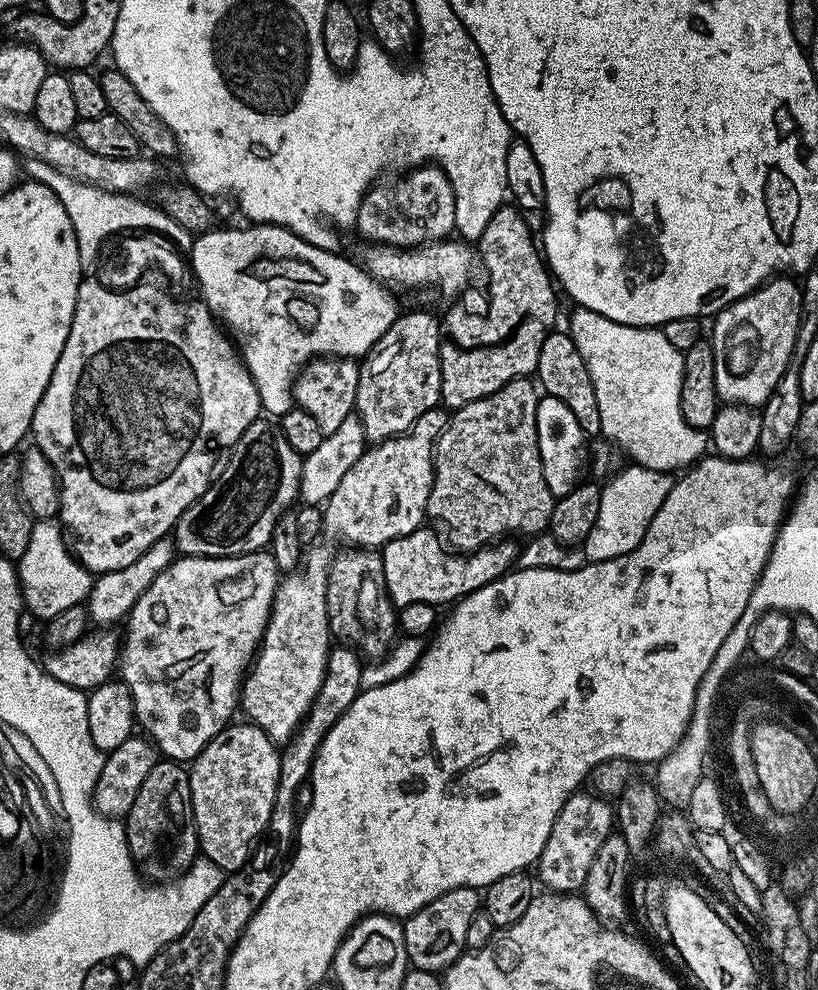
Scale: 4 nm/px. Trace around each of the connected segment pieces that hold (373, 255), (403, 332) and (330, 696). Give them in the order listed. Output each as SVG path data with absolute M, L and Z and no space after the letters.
M449 238L447 240L434 240L430 244L417 244L415 248L395 248L389 244L369 243L368 249L364 252L362 267L377 282L386 288L404 292L416 292L419 288L429 288L432 292L441 292L444 296L456 296L468 284L468 279L472 276L472 267L477 267L478 256L471 243L459 238Z
M408 312L397 316L395 322L390 326L390 330L386 330L386 334L382 334L382 338L378 338L378 342L368 351L368 355L359 361L360 377L358 378L358 394L356 395L355 415L360 417L362 422L362 430L366 430L366 438L369 442L379 442L388 440L392 436L399 436L402 432L407 432L411 428L412 423L418 418L422 418L422 414L426 414L432 408L437 407L441 403L440 398L440 320L432 317L428 312Z
M336 646L328 653L326 670L322 678L322 686L318 686L318 694L310 706L310 710L302 718L300 725L291 740L280 748L280 765L278 766L278 790L274 790L274 810L270 810L270 822L266 829L267 839L272 839L276 844L293 843L298 831L298 808L296 812L296 799L300 791L305 791L309 783L314 758L322 746L322 738L330 734L330 726L350 710L356 695L362 690L360 679L362 678L365 665L362 657L355 648L351 646Z

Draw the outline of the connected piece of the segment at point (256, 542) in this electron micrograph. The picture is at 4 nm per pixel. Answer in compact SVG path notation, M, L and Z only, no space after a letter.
M257 418L257 420L237 438L236 443L232 445L227 456L228 461L226 461L225 464L223 461L218 475L213 479L212 483L209 484L208 489L178 518L174 529L174 548L180 556L241 556L247 552L259 552L267 549L272 543L272 531L278 522L278 518L283 512L287 512L293 507L292 503L297 503L300 494L300 466L302 457L300 453L294 450L294 446L290 446L290 442L286 442L286 438L280 433L279 427L277 427L271 419Z

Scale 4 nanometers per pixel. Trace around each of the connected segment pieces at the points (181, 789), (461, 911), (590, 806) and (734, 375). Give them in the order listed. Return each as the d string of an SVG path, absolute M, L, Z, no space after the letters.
M157 759L154 770L146 774L146 782L142 782L138 798L134 798L134 806L130 806L123 821L132 861L149 881L175 881L198 858L200 843L196 837L188 773L189 769L183 763Z
M455 888L418 909L413 916L403 921L404 945L411 967L421 968L427 972L443 973L444 969L464 955L466 949L466 930L470 918L481 911L482 896L474 888Z
M584 791L573 792L562 806L558 818L554 818L550 838L546 838L546 846L542 846L540 859L534 865L535 871L540 871L541 882L548 887L545 889L556 894L576 894L583 889L586 874L590 874L590 862L598 858L602 842L614 832L613 805L599 794Z
M780 274L760 285L756 291L728 304L717 312L710 343L714 350L716 395L726 404L762 406L778 378L792 364L792 351L800 325L801 285Z

